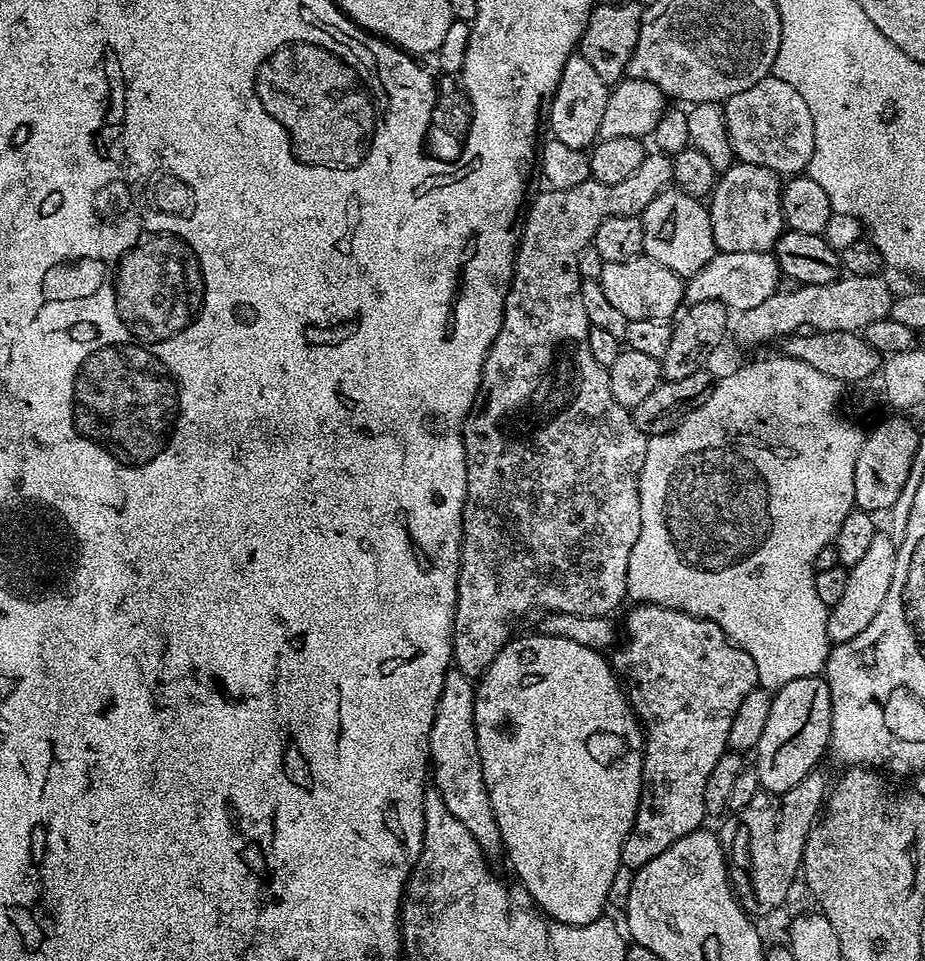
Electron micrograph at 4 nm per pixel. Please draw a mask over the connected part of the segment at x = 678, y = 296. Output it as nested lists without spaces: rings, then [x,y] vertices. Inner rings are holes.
[[[643,254],[630,258],[630,262],[604,263],[599,281],[607,300],[626,314],[628,321],[638,318],[671,321],[686,300],[685,281],[674,270],[666,270],[662,262],[654,262]]]

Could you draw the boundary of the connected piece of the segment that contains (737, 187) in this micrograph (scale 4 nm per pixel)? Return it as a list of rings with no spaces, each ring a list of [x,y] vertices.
[[[733,162],[729,168],[723,169],[707,205],[717,249],[722,252],[772,252],[786,231],[781,191],[781,177],[769,168]]]

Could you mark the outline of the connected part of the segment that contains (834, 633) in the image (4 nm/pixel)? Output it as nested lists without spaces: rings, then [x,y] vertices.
[[[877,534],[874,542],[870,542],[862,562],[848,568],[846,594],[842,594],[842,599],[828,613],[828,638],[833,645],[858,638],[858,634],[862,634],[862,630],[874,622],[874,614],[882,610],[882,602],[886,602],[886,594],[890,594],[890,582],[894,582],[894,562],[898,547],[897,541],[892,541],[893,537],[888,536]]]

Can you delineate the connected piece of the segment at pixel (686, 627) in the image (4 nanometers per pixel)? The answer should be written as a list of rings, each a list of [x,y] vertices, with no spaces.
[[[640,602],[635,607],[636,612],[628,616],[628,644],[621,643],[610,656],[612,670],[622,678],[628,702],[644,734],[644,789],[638,802],[634,826],[624,839],[620,855],[621,865],[629,870],[646,866],[646,862],[658,858],[662,850],[670,850],[678,838],[686,838],[686,834],[697,831],[703,825],[700,823],[706,820],[706,781],[710,779],[718,758],[729,751],[730,722],[734,722],[734,714],[738,714],[742,698],[758,687],[754,658],[732,643],[714,622],[677,608],[663,608],[661,604]]]

